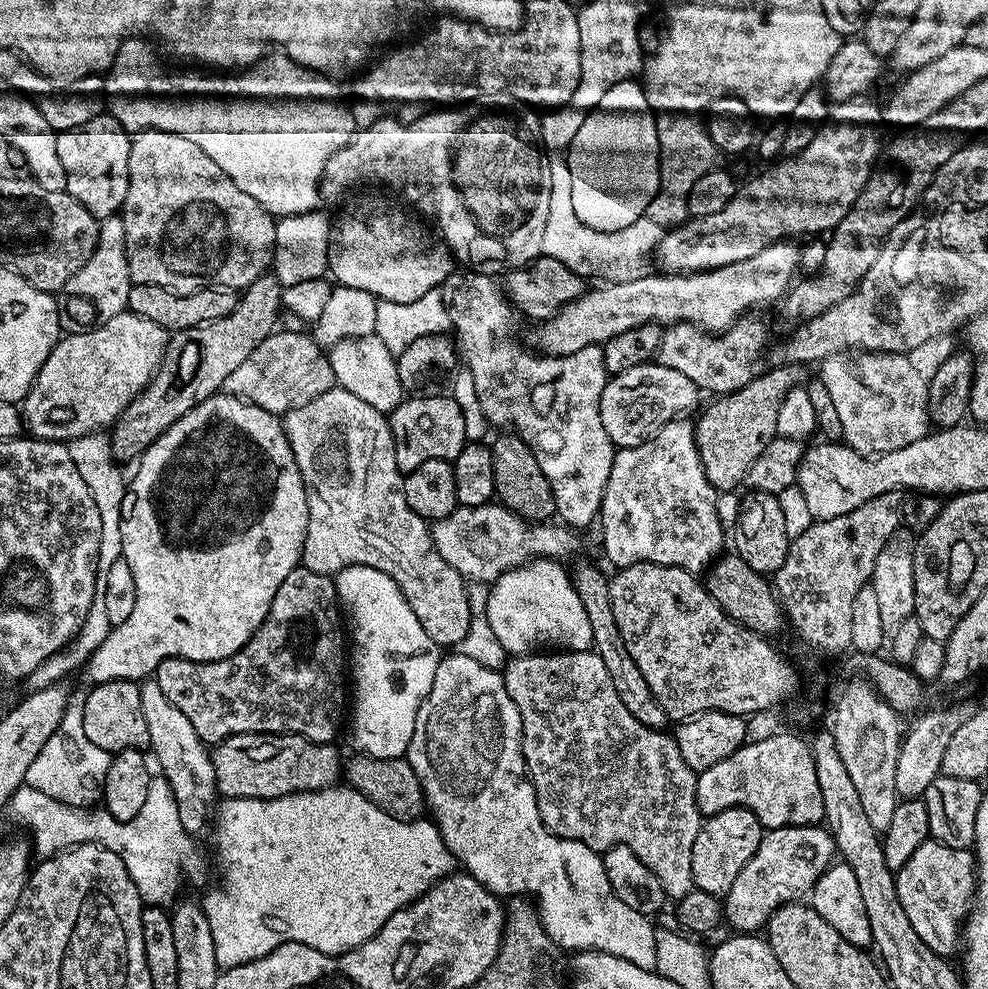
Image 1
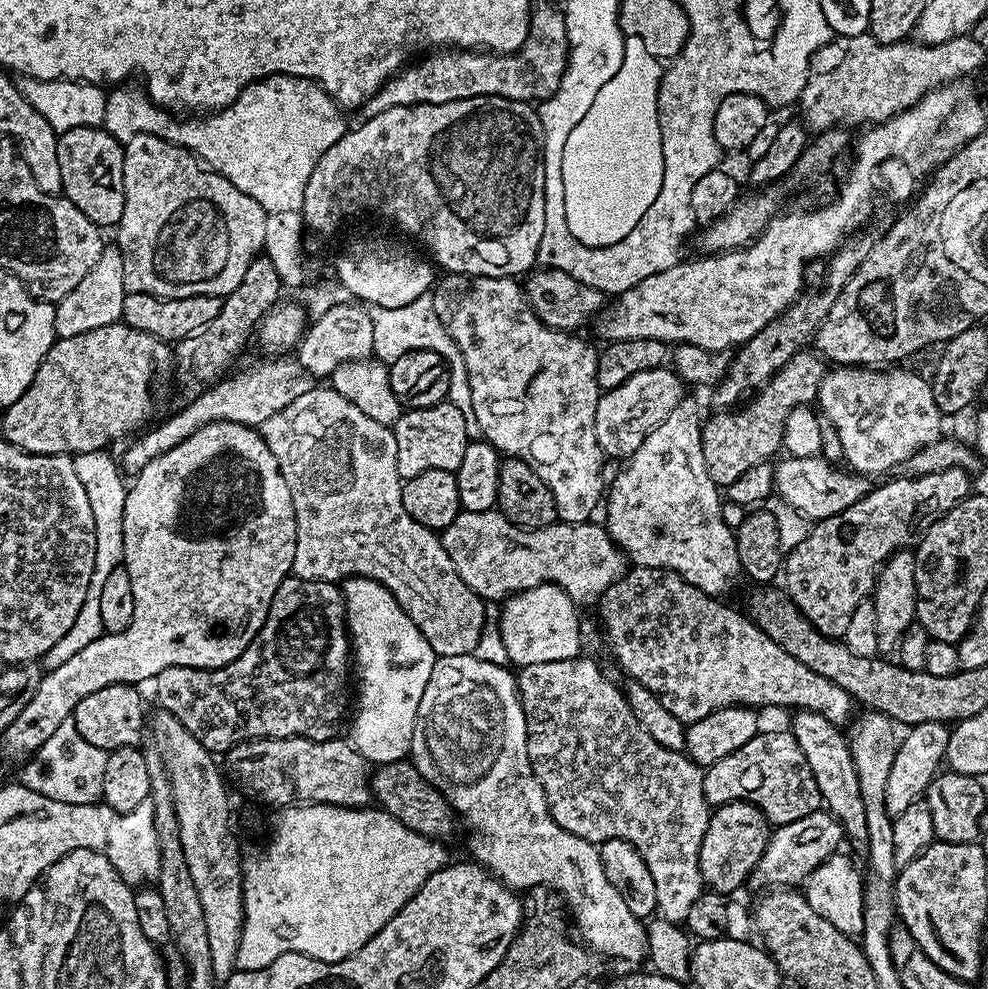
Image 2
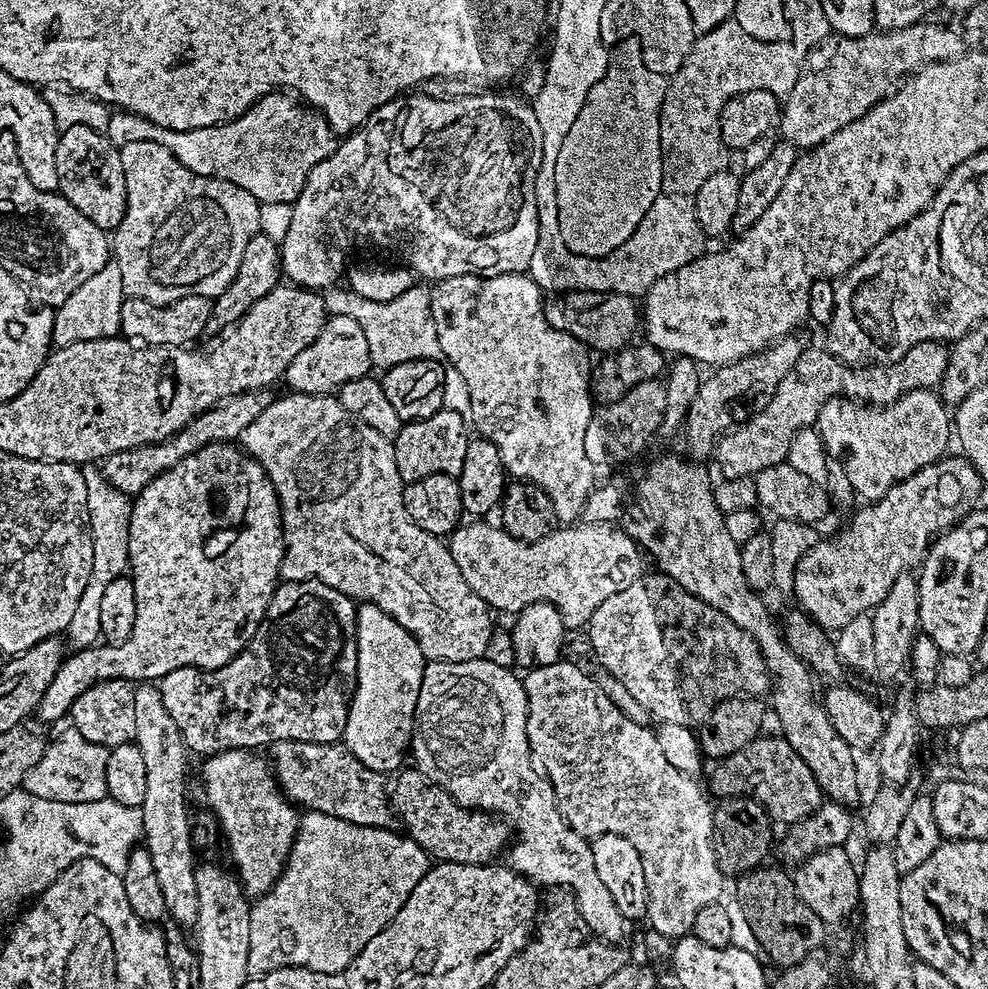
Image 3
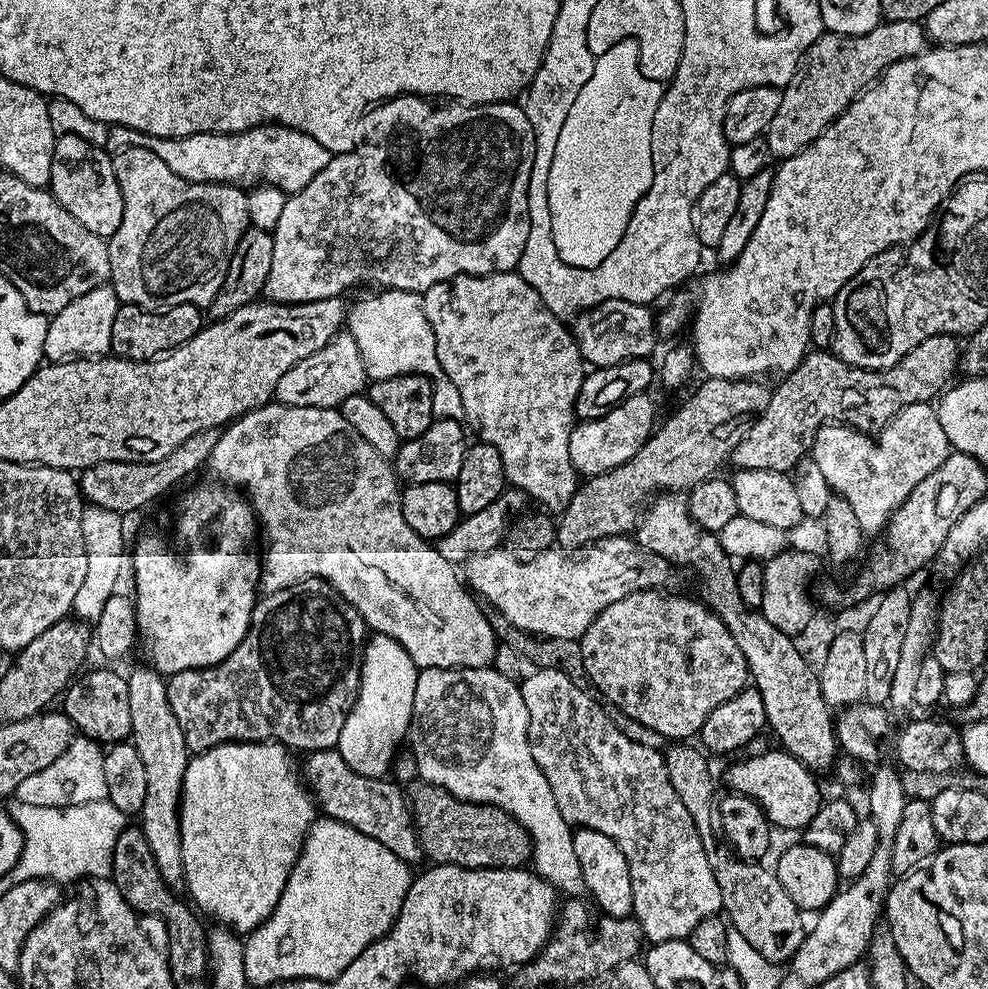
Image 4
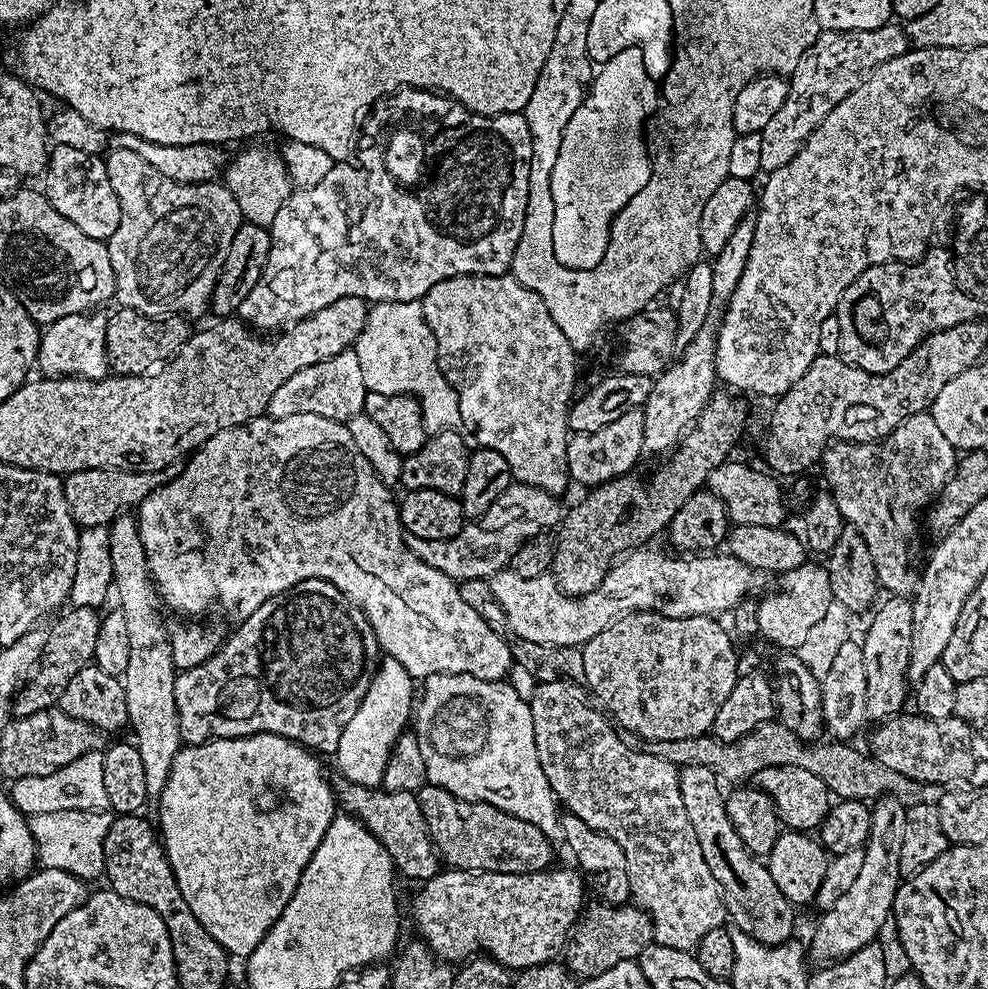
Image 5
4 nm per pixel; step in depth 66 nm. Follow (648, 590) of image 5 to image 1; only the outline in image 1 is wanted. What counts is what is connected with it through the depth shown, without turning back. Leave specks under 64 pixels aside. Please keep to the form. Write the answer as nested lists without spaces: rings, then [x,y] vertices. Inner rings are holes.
[[[489,502],[469,508],[456,507],[446,518],[435,521],[430,531],[432,541],[458,570],[460,575],[472,582],[491,582],[504,572],[537,558],[565,558],[576,548],[577,533],[571,527],[555,528],[552,522],[529,522],[517,516],[499,502]]]

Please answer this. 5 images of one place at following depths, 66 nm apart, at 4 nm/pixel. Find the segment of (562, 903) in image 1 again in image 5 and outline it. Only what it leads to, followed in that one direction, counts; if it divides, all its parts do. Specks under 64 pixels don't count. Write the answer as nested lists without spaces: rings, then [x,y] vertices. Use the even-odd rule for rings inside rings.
[[[434,674],[427,676],[422,682],[424,693],[419,693],[418,703],[414,708],[414,731],[418,738],[418,746],[422,749],[422,758],[426,761],[427,783],[437,784],[439,788],[445,788],[450,794],[454,794],[460,800],[477,800],[486,802],[498,810],[506,810],[516,816],[517,821],[525,820],[533,824],[536,832],[544,832],[549,838],[557,835],[560,827],[560,816],[558,815],[558,801],[552,792],[550,782],[546,782],[546,774],[540,765],[538,750],[534,746],[534,722],[532,721],[532,706],[529,701],[518,698],[514,690],[506,682],[499,680],[483,680],[474,678],[470,674]]]

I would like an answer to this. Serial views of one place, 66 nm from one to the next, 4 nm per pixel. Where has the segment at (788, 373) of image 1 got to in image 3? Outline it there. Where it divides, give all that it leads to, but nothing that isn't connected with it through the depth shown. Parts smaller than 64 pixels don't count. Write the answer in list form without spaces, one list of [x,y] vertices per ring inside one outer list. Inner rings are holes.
[[[927,340],[914,346],[898,362],[883,366],[849,366],[833,356],[827,347],[810,346],[794,362],[794,370],[778,382],[774,394],[759,412],[743,424],[724,433],[716,441],[714,461],[720,467],[720,476],[730,480],[755,477],[757,472],[785,463],[790,442],[797,432],[815,425],[820,408],[833,396],[883,406],[893,404],[902,394],[919,388],[935,389],[946,370],[949,345],[938,340]]]

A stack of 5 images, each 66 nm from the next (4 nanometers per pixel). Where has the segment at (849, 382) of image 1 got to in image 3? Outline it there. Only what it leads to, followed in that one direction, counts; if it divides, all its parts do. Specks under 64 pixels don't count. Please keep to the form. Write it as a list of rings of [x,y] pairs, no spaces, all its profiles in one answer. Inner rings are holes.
[[[930,388],[910,390],[893,404],[883,406],[833,396],[820,408],[814,427],[829,457],[843,459],[850,484],[864,502],[881,500],[886,490],[936,463],[949,451],[948,439],[954,436],[949,409]]]

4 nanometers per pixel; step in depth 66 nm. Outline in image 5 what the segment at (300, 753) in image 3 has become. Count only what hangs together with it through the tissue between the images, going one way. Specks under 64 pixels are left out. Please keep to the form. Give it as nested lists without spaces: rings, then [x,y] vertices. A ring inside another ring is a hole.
[[[343,778],[337,781],[334,784],[337,805],[347,815],[354,816],[363,822],[370,830],[370,834],[378,838],[386,854],[390,854],[392,867],[399,875],[401,872],[408,880],[423,882],[434,878],[437,872],[441,871],[442,861],[432,846],[426,818],[422,818],[422,806],[415,792],[403,792],[402,790],[385,792],[383,787],[358,786]]]

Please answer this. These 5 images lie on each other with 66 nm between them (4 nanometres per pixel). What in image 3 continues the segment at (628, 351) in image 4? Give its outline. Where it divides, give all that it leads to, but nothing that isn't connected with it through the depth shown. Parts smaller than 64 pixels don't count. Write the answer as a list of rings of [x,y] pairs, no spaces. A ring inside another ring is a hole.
[[[573,290],[563,294],[552,294],[544,301],[546,322],[554,330],[562,330],[578,338],[584,347],[596,354],[617,352],[633,343],[642,316],[635,299],[621,292],[582,292]]]

